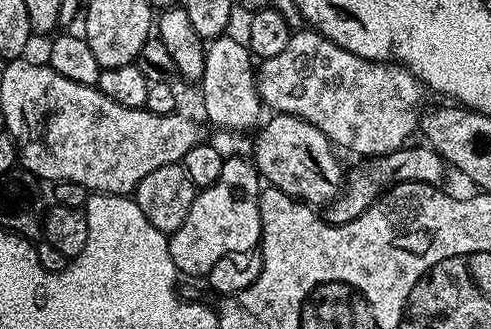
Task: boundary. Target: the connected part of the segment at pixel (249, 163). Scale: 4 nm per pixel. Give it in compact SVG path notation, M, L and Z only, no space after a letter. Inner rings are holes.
M224 157L221 164L221 176L213 184L202 187L193 200L193 208L189 208L189 216L185 216L185 224L171 233L167 239L169 256L173 256L173 264L180 275L188 274L191 278L202 279L229 252L249 252L260 245L263 233L261 232L261 212L259 211L259 192L261 179L259 170L250 157Z

